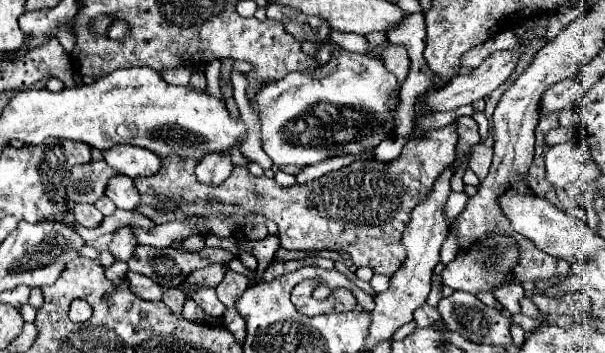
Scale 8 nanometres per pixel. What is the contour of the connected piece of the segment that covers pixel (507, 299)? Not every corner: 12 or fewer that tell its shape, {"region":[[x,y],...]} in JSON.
{"region":[[504,284],[492,290],[504,308],[520,310],[524,290],[520,284]]}

